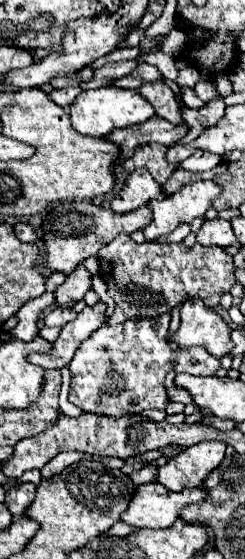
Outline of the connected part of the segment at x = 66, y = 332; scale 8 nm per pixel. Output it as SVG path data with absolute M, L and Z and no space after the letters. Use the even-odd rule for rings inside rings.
M98 303L94 307L84 307L74 321L62 327L60 337L54 341L54 349L46 355L32 353L28 355L28 361L34 365L40 365L44 369L62 369L70 363L72 355L80 347L88 335L92 335L100 325L106 323L106 303Z

